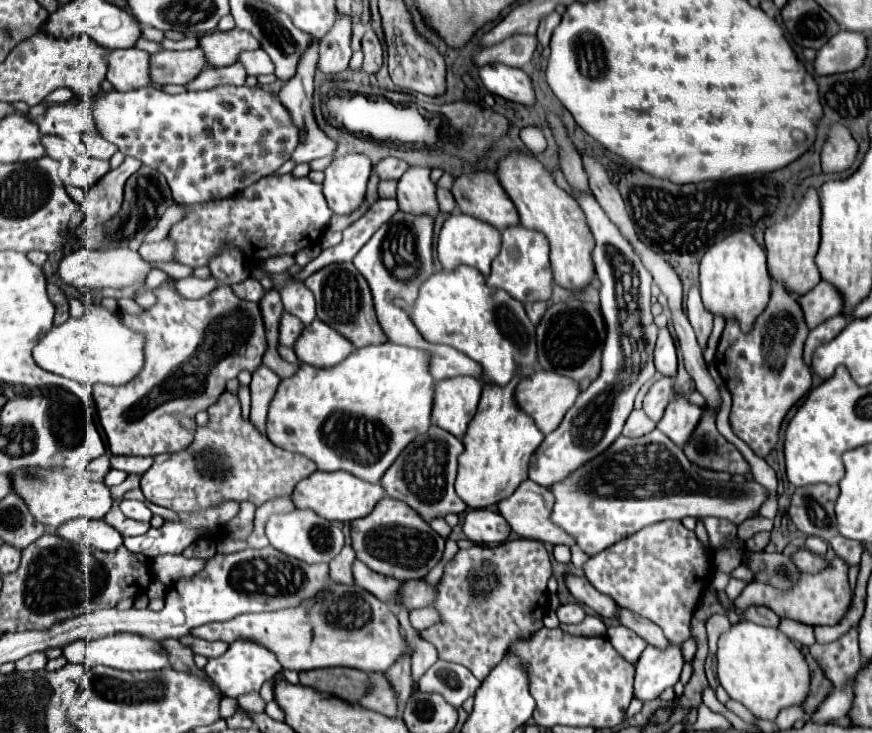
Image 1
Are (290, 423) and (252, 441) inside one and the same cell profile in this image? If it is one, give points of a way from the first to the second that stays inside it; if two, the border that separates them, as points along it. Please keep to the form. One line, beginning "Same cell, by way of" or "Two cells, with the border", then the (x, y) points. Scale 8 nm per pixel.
Two cells, with the border (267, 435), (272, 444), (312, 460), (317, 466), (317, 471)

